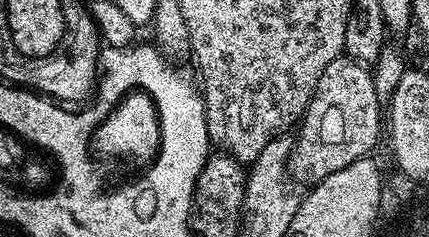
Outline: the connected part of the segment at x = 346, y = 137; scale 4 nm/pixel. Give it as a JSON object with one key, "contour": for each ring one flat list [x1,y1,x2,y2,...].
{"contour":[[348,54,337,56,335,62,327,66,323,78,319,78,319,86,311,98,309,109,301,117,299,125,301,137,299,135,296,137,293,153,289,155,290,177,298,185,318,184,323,178,335,174,335,170,343,170,343,166,351,166,351,162,366,159,370,155,369,151,376,146,381,130,383,134,383,102,376,94,372,71,362,61,355,60]]}

